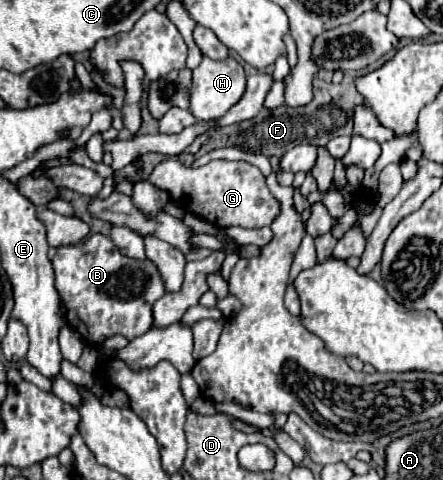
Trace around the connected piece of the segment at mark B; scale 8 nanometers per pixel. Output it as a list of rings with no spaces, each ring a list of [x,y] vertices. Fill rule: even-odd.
[[[91,235],[83,243],[59,247],[53,269],[67,323],[79,331],[89,345],[99,345],[109,335],[137,337],[147,333],[153,323],[151,307],[165,295],[157,267],[149,259],[137,261],[121,255],[105,235]]]

